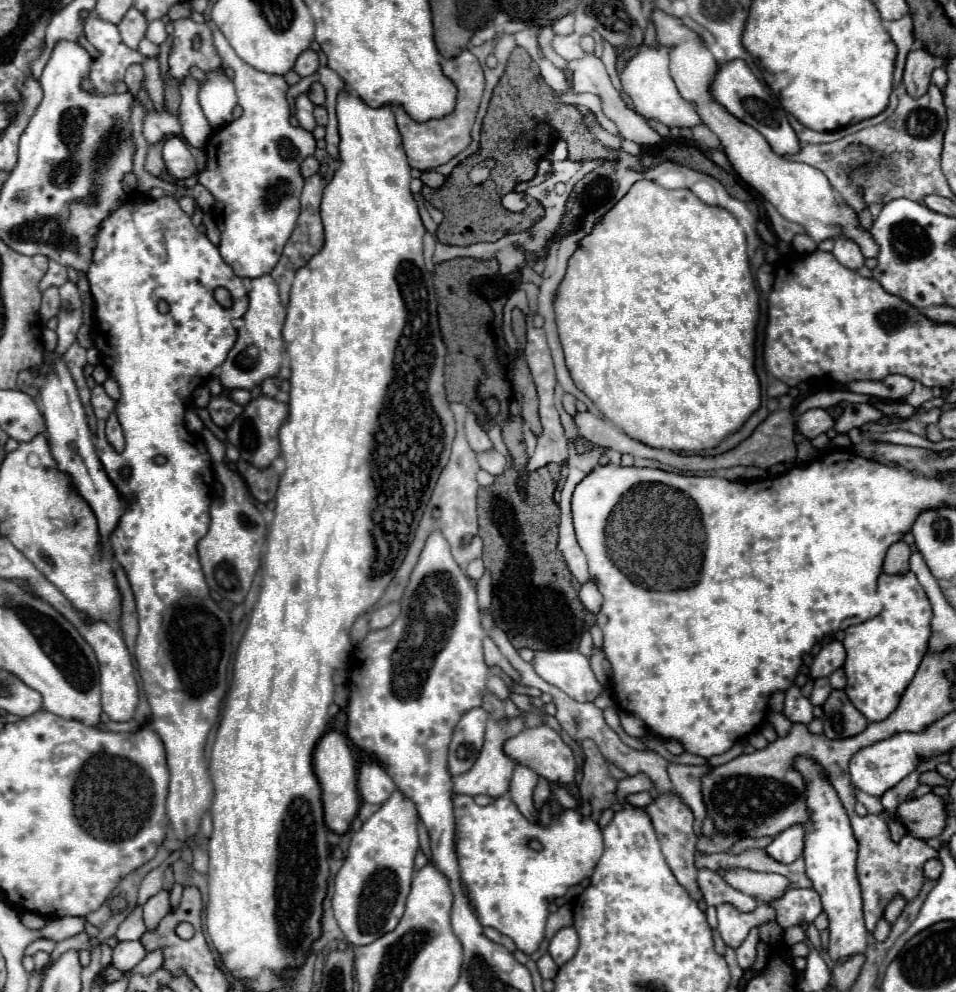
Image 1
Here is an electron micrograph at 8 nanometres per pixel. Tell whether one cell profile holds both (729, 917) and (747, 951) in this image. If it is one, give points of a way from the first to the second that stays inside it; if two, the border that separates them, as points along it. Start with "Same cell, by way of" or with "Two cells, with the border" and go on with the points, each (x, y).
Two cells, with the border (735, 950), (738, 949), (738, 947), (740, 947), (742, 943), (744, 943), (746, 937), (750, 934), (750, 931), (754, 927), (757, 927)

